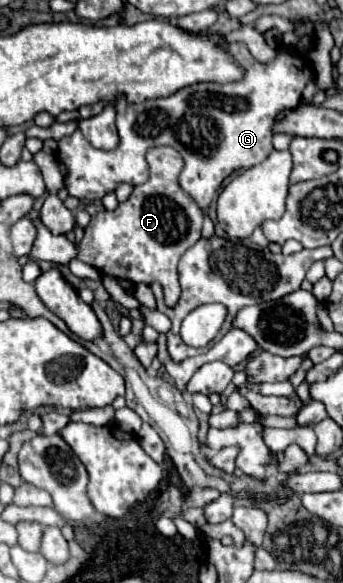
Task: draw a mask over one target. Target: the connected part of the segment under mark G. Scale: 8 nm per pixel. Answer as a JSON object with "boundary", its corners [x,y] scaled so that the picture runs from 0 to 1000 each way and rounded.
{"boundary":[[[668,74],[650,81],[668,87],[679,105],[714,122],[703,139],[650,142],[650,146],[638,146],[638,142],[569,142],[569,146],[522,153],[516,160],[504,160],[493,166],[423,173],[411,180],[382,180],[364,173],[364,166],[347,166],[335,173],[335,187],[347,197],[347,235],[353,235],[353,242],[329,259],[294,259],[294,256],[265,252],[230,221],[213,232],[184,235],[172,242],[166,262],[172,262],[172,273],[201,286],[201,300],[190,307],[201,334],[213,334],[236,345],[271,345],[271,341],[300,341],[318,328],[335,328],[341,317],[353,317],[353,314],[376,314],[388,321],[423,314],[434,307],[434,283],[423,276],[423,259],[434,252],[452,252],[452,249],[493,249],[493,252],[516,256],[539,273],[539,286],[528,293],[528,310],[522,310],[528,324],[586,358],[603,358],[656,304],[668,304],[691,290],[732,290],[749,280],[761,280],[796,259],[790,218],[796,218],[802,197],[813,190],[854,187],[878,177],[878,156],[913,136],[913,118],[901,111],[901,101],[889,101],[883,94],[872,94],[860,87],[843,87],[843,81],[831,81],[825,74],[813,74],[802,101],[784,108],[743,105],[714,74]]]}

